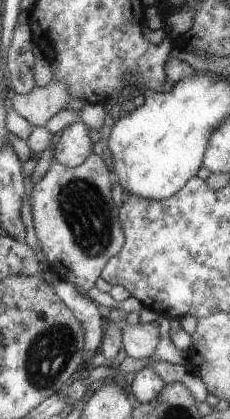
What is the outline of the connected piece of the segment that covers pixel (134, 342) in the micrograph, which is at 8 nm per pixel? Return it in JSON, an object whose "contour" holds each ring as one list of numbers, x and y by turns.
{"contour":[[151,323,126,324,122,330,122,355,131,356,136,360,146,361,159,344,158,328]]}

